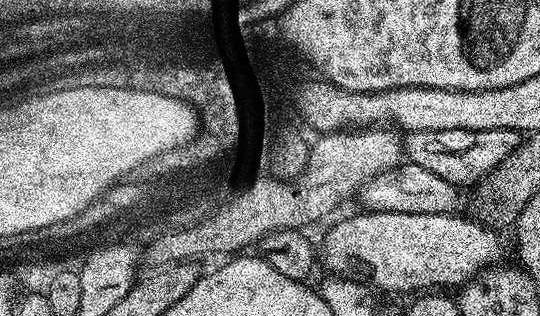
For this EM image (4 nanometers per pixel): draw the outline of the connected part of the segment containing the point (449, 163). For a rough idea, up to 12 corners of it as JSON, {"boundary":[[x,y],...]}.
{"boundary":[[418,131],[407,160],[446,183],[475,186],[521,134]]}

